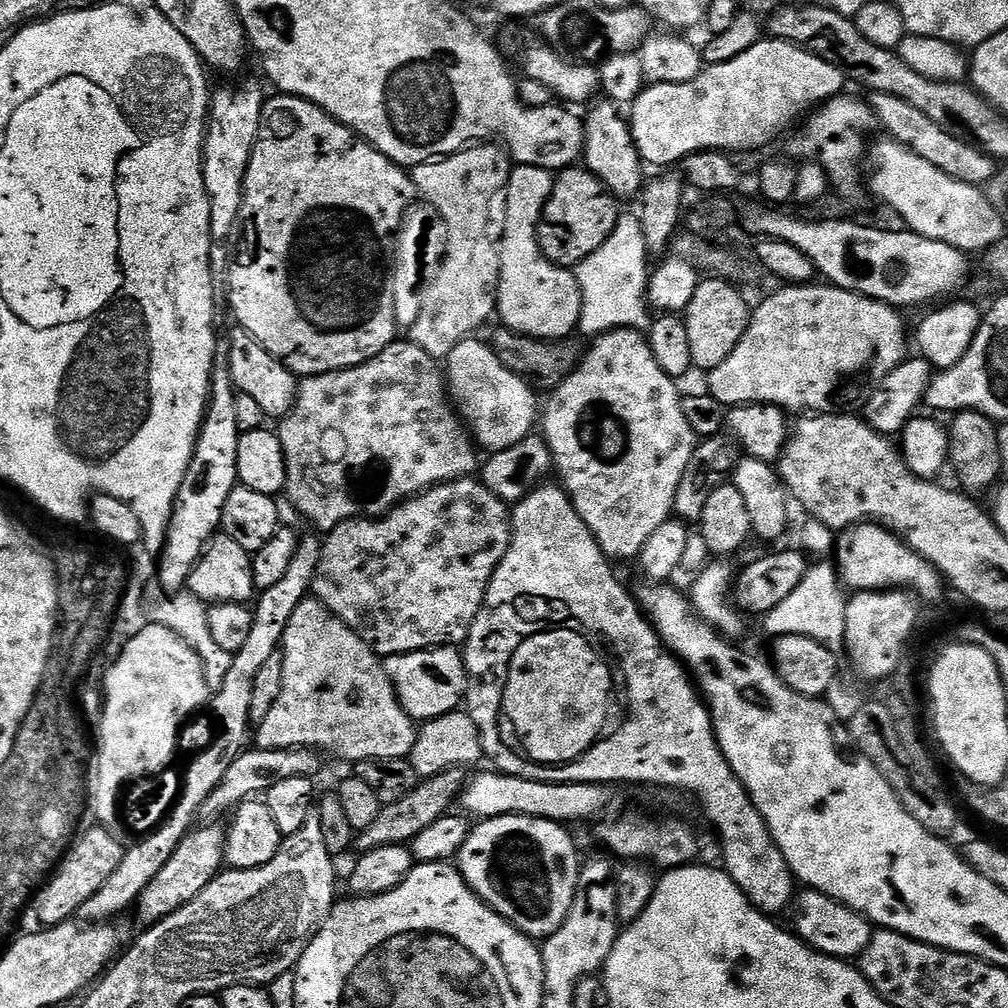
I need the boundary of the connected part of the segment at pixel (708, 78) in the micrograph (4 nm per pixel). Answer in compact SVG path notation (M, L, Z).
M761 38L746 50L746 54L738 54L738 58L730 58L730 62L707 65L698 78L690 82L648 84L630 105L632 137L641 161L648 166L657 164L660 170L679 165L684 157L695 152L752 152L755 148L766 147L779 132L786 131L788 127L791 129L809 110L841 95L845 91L844 84L846 78L838 66L787 40Z

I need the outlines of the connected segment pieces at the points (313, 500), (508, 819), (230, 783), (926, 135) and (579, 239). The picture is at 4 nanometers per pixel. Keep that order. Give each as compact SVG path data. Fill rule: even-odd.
M404 338L399 342L393 342L385 352L380 352L374 358L370 358L365 364L359 364L356 368L344 368L341 372L327 372L321 376L310 376L301 379L296 394L296 404L287 416L279 421L278 435L282 442L284 461L286 462L286 496L292 499L292 504L312 524L317 524L323 530L337 528L344 520L357 518L379 518L386 512L392 511L398 504L411 500L413 496L432 488L436 484L444 484L448 480L468 478L477 471L476 452L473 441L462 423L461 417L454 411L450 403L450 393L446 387L446 376L438 365L437 357L426 354L422 346L412 343L411 339Z
M493 816L479 821L471 829L458 853L458 867L470 890L486 906L512 924L523 936L543 942L562 926L578 886L582 859L576 853L576 844L563 823L533 816Z
M249 747L240 753L234 762L230 762L230 770L222 777L222 782L214 786L214 792L206 802L202 802L199 819L204 822L215 821L222 812L235 809L249 798L259 797L267 793L270 786L282 782L286 778L316 778L320 772L321 753L310 748L287 748L286 750L266 750Z
M873 92L870 96L872 112L876 116L876 124L884 127L889 137L902 146L906 146L918 158L926 158L933 166L938 166L942 174L950 174L950 178L958 178L958 182L983 186L998 170L997 161L981 152L975 143L961 138L959 135L947 132L942 126L930 122L922 110L910 106L910 102L902 102L902 98L894 98L894 94Z
M583 166L563 169L552 181L552 193L545 202L544 213L539 224L536 225L536 237L542 254L547 260L560 265L561 268L571 269L580 264L587 256L594 254L594 250L598 250L598 246L602 246L606 238L610 238L610 234L616 228L616 221L622 215L621 209L618 210L616 207L618 207L616 197L608 191L608 187L593 172L589 172Z

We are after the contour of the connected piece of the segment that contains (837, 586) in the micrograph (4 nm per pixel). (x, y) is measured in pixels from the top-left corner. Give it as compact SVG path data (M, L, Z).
M809 567L802 582L794 586L790 598L778 602L778 606L770 613L771 635L805 636L817 640L822 646L826 646L826 650L837 654L843 653L847 605L846 592L839 575L835 571L827 572L824 568Z

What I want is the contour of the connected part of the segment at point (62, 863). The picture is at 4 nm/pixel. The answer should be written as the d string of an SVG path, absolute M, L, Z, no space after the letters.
M103 826L91 827L84 833L81 831L71 841L70 847L57 863L52 875L30 901L30 912L32 908L37 922L40 923L37 925L41 929L69 923L79 913L80 908L86 906L86 902L90 902L90 898L94 898L94 894L98 894L102 886L106 886L110 874L114 874L114 870L118 870L122 862L125 845L120 845L112 837L113 833L109 829Z

